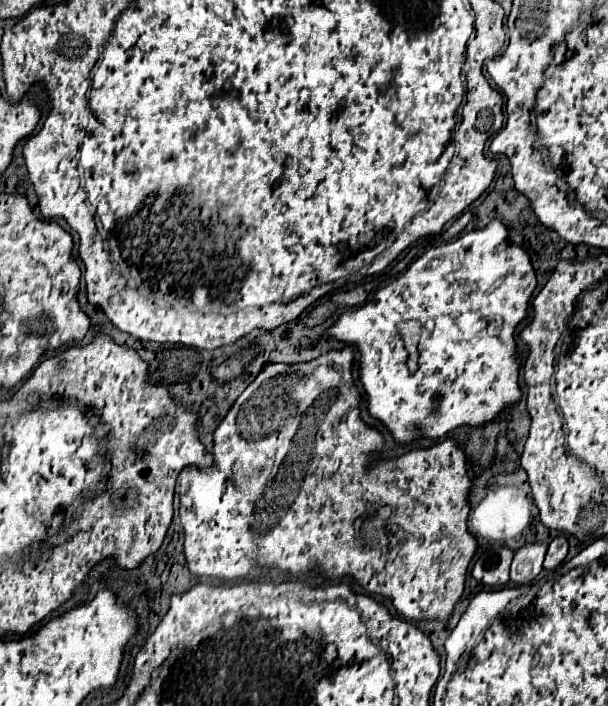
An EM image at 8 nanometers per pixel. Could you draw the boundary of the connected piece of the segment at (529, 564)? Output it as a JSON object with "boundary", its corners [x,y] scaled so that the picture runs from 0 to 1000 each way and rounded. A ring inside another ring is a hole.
{"boundary":[[[867,768],[857,776],[850,776],[840,799],[840,824],[870,827],[893,807],[896,782],[900,782],[896,768]]]}

